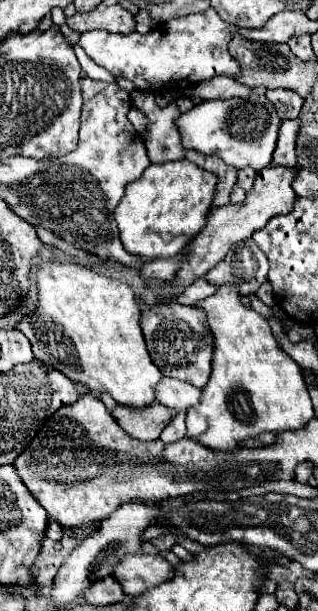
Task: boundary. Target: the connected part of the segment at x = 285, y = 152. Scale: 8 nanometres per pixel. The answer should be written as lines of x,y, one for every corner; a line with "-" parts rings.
284,120
280,126
276,150
272,156
274,166
286,166
294,168
296,166
296,134
300,128
300,120

